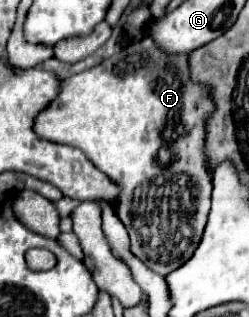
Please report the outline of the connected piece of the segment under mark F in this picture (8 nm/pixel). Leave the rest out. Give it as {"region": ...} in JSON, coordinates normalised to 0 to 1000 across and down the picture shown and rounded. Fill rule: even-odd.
{"region":[[[570,123],[506,142],[474,174],[450,174],[402,205],[249,249],[233,306],[145,363],[137,407],[161,438],[337,476],[337,489],[482,590],[474,621],[442,634],[442,647],[522,735],[538,804],[578,817],[610,855],[667,868],[771,804],[835,691],[851,558],[827,533],[811,457],[819,382],[843,350],[843,287],[763,262],[747,174],[675,180],[627,155],[610,123]]]}

